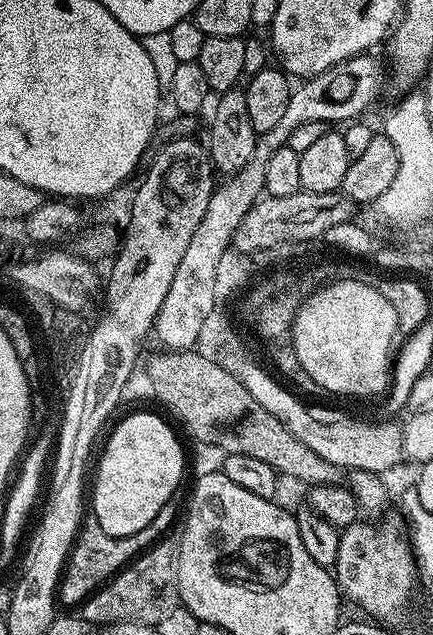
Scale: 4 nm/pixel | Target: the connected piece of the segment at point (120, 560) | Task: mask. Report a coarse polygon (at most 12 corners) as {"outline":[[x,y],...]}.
{"outline":[[177,500],[136,535],[83,520],[57,600],[81,606],[180,517]]}

